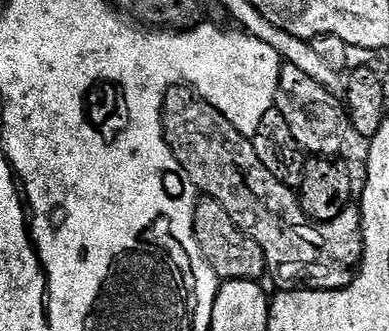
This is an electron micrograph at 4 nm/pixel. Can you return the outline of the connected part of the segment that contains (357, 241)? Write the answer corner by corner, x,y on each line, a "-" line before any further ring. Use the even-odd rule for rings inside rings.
183,84
170,87
162,105
162,130
166,133
166,143
172,148
176,160
180,160
184,172
188,172
195,191
221,204
237,226
260,244
271,275
274,273
283,278
286,284
305,284
311,290
343,290
349,286
362,264
361,209
349,204
331,222
311,221
302,211
299,195
291,187
280,184
280,180
260,164
253,141
219,107
217,110
206,100

